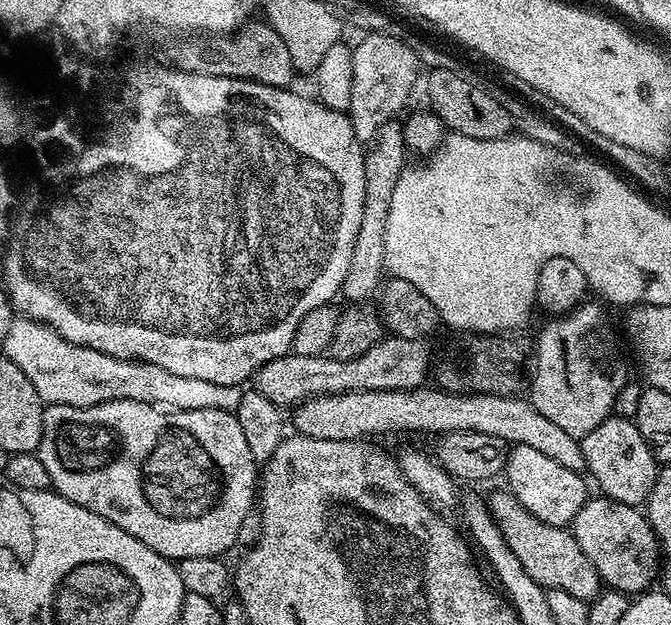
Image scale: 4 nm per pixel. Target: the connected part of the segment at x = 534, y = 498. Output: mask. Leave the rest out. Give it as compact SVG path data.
M518 444L509 451L507 476L507 491L516 496L521 506L534 514L534 518L550 526L568 528L578 510L582 510L584 503L590 499L589 481L581 473L566 470L566 466L554 462L554 458L546 458L546 454L530 446Z

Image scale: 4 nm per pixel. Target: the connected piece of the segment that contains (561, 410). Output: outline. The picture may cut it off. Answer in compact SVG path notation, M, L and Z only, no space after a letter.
M581 302L570 311L557 315L544 329L540 332L540 337L534 340L534 368L536 364L536 373L530 376L530 392L532 388L532 396L530 395L530 403L538 410L538 414L543 414L549 422L555 422L561 430L566 430L566 434L574 437L585 436L590 434L590 430L594 430L597 426L602 426L602 422L606 422L608 417L613 415L612 407L614 406L614 398L618 398L618 390L622 390L624 384L629 383L628 364L624 361L624 356L620 353L620 344L616 341L616 328L612 325L612 320L608 317L609 309L603 303L588 304L589 302Z

